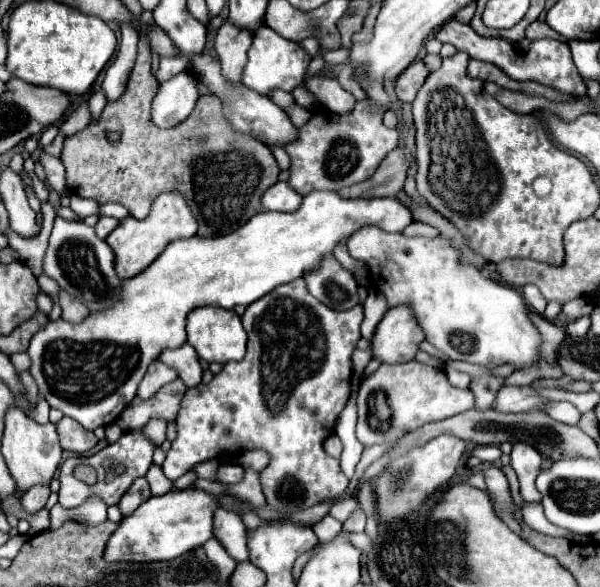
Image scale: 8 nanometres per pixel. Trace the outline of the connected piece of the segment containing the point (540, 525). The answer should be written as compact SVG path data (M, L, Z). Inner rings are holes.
M523 501L521 503L521 517L523 521L533 529L533 531L539 531L543 535L551 535L551 537L561 537L565 535L567 531L551 525L545 515L543 515L543 505L541 503L527 503Z

